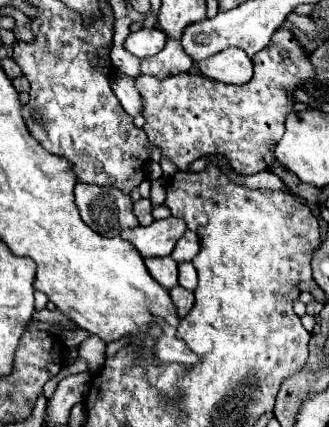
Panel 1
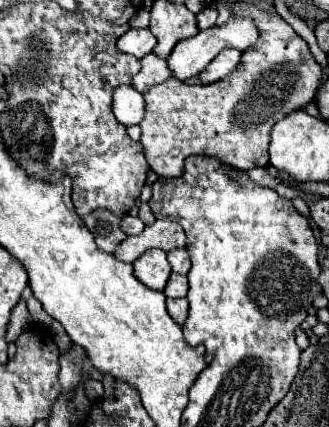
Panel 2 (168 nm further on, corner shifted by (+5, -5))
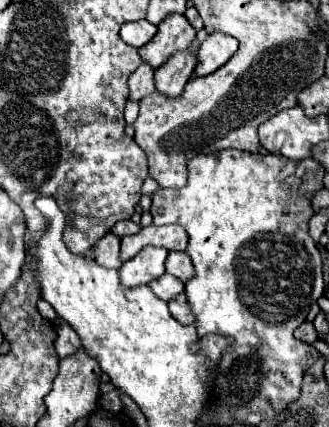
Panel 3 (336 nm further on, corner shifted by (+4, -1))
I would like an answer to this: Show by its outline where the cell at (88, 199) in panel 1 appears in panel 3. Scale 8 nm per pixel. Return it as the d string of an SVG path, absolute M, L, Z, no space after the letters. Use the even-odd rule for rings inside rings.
M106 232L104 238L100 238L94 246L94 258L100 266L108 266L108 268L120 268L120 238L112 232Z

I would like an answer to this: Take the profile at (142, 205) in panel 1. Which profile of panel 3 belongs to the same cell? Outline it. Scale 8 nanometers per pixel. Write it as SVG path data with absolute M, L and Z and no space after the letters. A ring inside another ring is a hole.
M122 220L122 222L118 222L114 228L112 228L112 232L116 234L116 236L120 236L120 238L124 238L124 236L128 236L128 234L136 234L136 232L140 232L140 224L136 224L136 222L132 222L132 220Z

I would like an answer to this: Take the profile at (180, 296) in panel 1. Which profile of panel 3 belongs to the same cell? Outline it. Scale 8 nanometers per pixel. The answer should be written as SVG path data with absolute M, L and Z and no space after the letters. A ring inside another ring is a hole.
M178 294L176 298L172 298L168 302L170 306L170 314L180 322L180 324L192 324L194 318L192 318L192 312L188 308L188 302L186 302L186 294Z

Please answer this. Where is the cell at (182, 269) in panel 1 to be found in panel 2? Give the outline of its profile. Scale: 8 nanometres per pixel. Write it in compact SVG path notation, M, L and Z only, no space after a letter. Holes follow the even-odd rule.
M171 274L169 276L169 282L165 286L165 296L167 298L183 298L189 290L189 284L187 284L187 276L181 276L181 274Z

